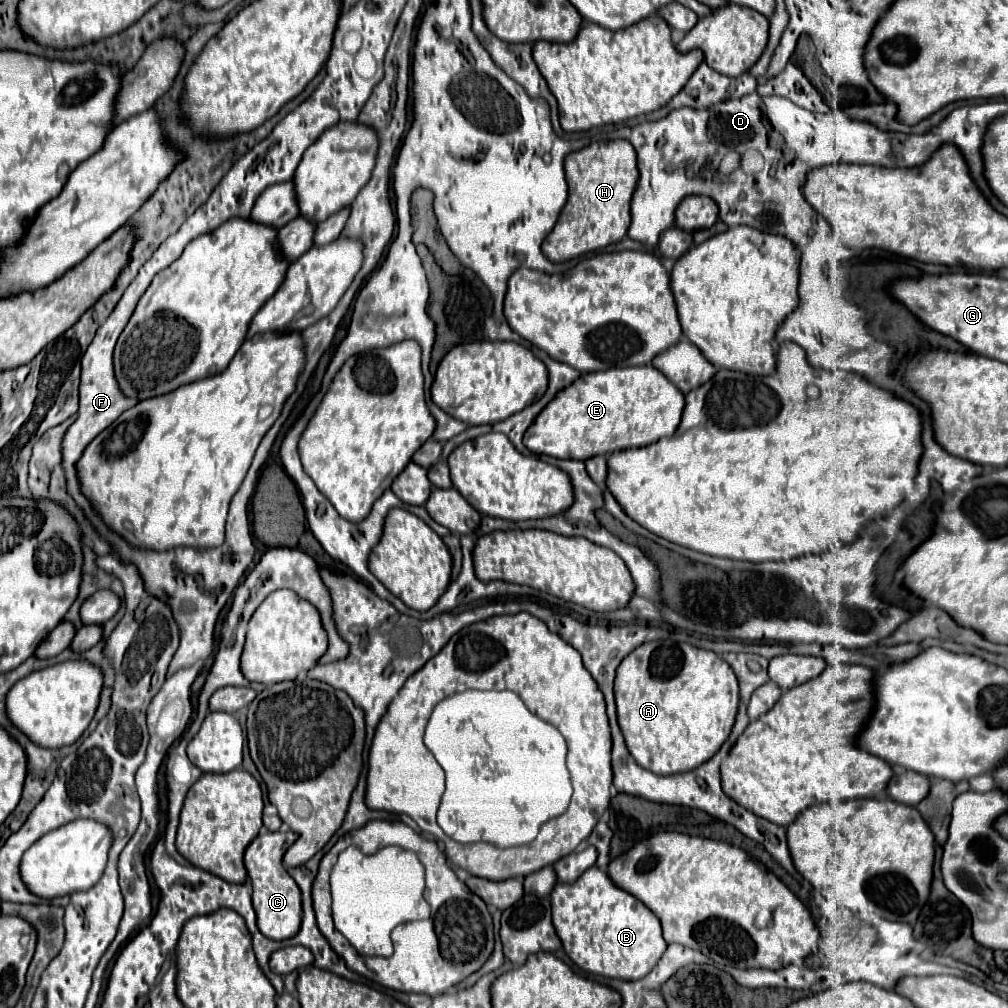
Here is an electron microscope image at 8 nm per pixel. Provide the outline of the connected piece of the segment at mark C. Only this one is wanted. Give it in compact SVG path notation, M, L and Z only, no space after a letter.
M283 824L276 833L264 831L260 833L246 849L244 853L244 865L248 869L248 877L254 885L252 903L258 917L260 931L274 941L284 941L296 935L302 923L302 891L296 885L296 881L288 875L282 857L288 851L288 847L298 839L298 835L291 831L288 825Z

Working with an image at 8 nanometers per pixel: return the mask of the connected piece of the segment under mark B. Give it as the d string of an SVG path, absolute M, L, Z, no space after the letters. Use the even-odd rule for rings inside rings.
M590 867L574 883L558 883L550 895L552 923L568 957L586 973L642 979L656 967L668 943L662 937L660 919L634 895L614 885L610 875Z

